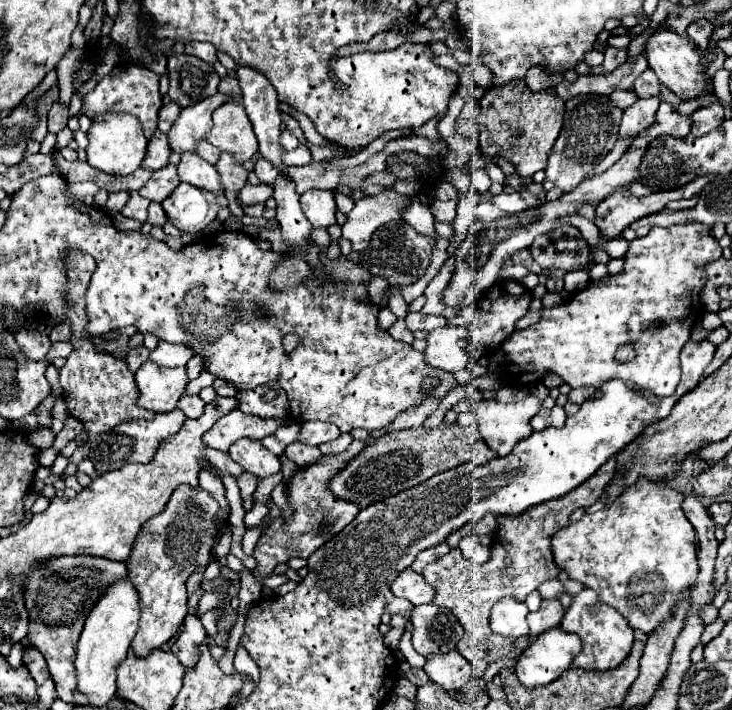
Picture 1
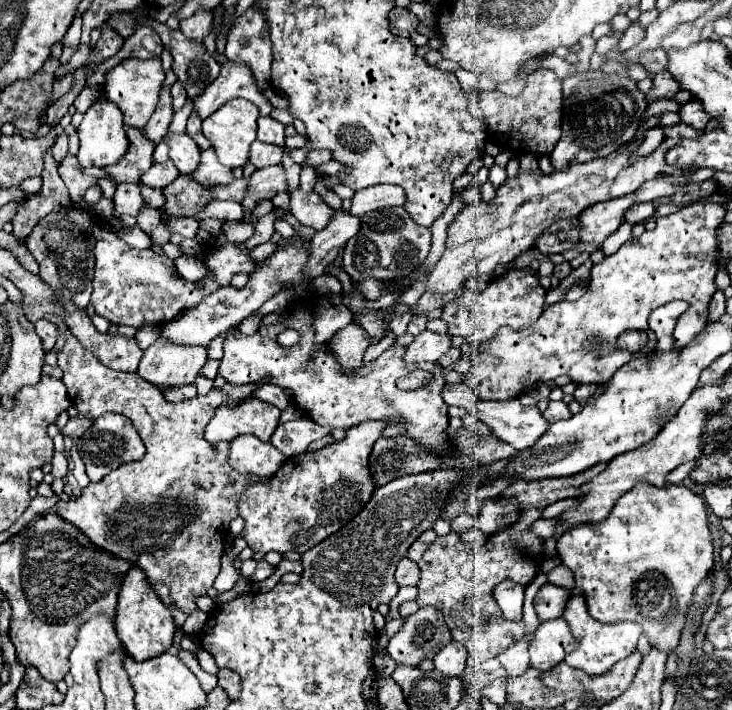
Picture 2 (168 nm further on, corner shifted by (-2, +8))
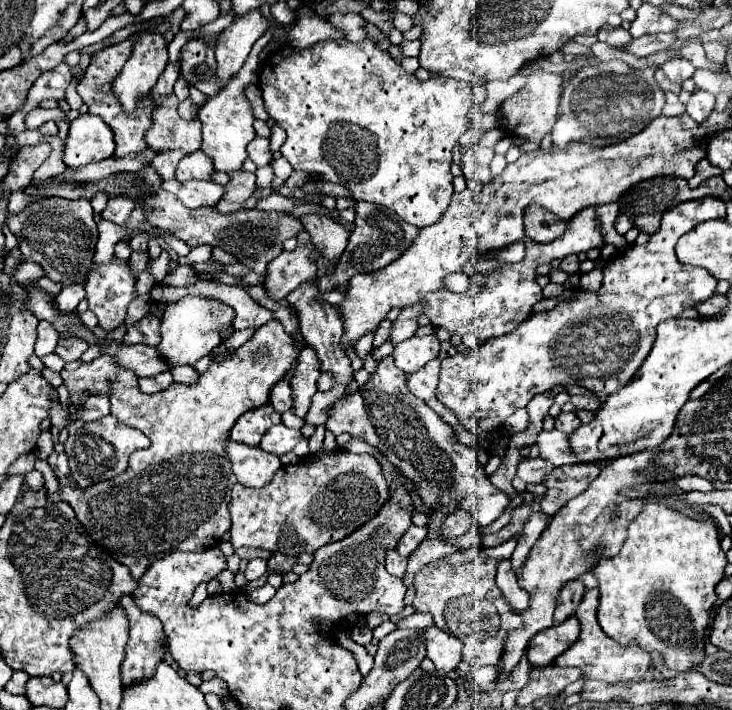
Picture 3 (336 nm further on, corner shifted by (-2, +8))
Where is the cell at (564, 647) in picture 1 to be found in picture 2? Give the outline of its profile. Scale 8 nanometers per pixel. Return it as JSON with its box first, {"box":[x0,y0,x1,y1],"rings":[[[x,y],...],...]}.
{"box":[531,618,577,670],"rings":[[[563,618],[543,622],[531,642],[531,666],[537,670],[549,670],[563,662],[563,658],[577,646],[569,624]]]}

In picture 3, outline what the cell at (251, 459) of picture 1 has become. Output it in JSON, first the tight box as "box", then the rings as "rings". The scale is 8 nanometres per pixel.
{"box":[225,442,281,488],"rings":[[[229,442],[225,454],[231,462],[237,482],[251,488],[261,488],[269,484],[273,474],[281,468],[281,460],[275,454],[265,452],[257,446],[247,446],[241,442]]]}

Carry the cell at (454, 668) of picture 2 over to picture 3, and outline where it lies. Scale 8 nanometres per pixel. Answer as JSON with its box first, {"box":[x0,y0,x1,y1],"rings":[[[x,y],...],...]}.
{"box":[423,626,463,674],"rings":[[[435,626],[427,628],[423,636],[425,636],[425,646],[427,646],[427,658],[433,660],[437,672],[447,674],[459,666],[461,650],[463,650],[461,640],[457,640],[455,636],[447,632],[441,632]]]}

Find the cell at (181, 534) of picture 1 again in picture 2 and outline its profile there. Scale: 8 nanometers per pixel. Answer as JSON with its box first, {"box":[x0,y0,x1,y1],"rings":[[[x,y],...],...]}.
{"box":[115,566,175,662],"rings":[[[133,566],[127,572],[127,576],[121,584],[121,592],[119,592],[119,598],[117,598],[115,628],[117,628],[119,640],[125,644],[127,654],[133,660],[139,660],[139,662],[167,652],[171,642],[173,642],[173,634],[175,634],[173,616],[163,606],[163,602],[157,598],[157,594],[151,590],[143,570],[137,568],[137,566]]]}

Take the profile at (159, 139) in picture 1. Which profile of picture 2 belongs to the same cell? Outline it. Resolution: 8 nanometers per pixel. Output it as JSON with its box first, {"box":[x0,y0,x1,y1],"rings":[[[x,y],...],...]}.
{"box":[145,86,173,142],"rings":[[[167,86],[161,88],[161,96],[159,96],[159,104],[153,112],[153,116],[149,118],[147,126],[145,126],[145,134],[149,140],[153,142],[161,142],[161,138],[165,136],[169,124],[173,118],[173,106],[171,106],[171,92]]]}

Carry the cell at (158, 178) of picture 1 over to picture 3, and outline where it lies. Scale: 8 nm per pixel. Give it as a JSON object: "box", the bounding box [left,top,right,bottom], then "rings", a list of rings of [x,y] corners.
{"box":[151,152,183,180],"rings":[[[163,152],[153,158],[151,166],[155,168],[155,172],[159,174],[161,180],[171,180],[171,178],[175,178],[175,170],[177,170],[177,164],[181,158],[183,158],[181,152]]]}

